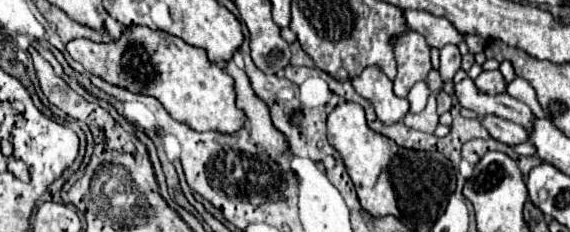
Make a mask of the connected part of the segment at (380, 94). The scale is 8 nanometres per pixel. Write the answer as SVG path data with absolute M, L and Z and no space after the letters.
M376 67L364 69L360 77L352 79L352 85L358 91L358 95L362 95L374 105L376 115L384 125L394 125L402 121L402 117L410 109L408 99L396 97L392 91L392 81Z

